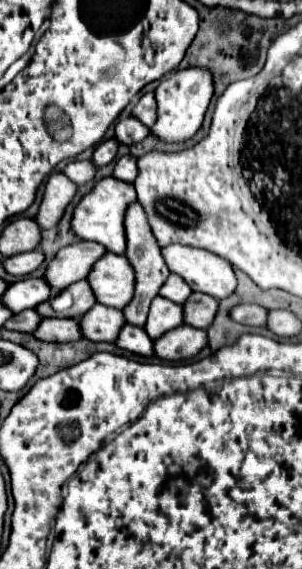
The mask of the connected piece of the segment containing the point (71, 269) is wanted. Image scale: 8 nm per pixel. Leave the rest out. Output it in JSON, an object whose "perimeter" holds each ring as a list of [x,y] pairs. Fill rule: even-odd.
{"perimeter":[[[79,240],[69,244],[57,252],[57,256],[49,262],[45,280],[49,280],[51,288],[65,290],[73,282],[85,280],[93,268],[93,264],[105,254],[107,250],[97,242]]]}

